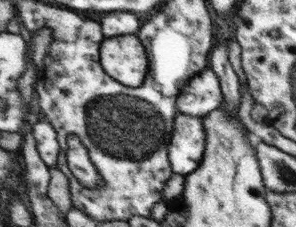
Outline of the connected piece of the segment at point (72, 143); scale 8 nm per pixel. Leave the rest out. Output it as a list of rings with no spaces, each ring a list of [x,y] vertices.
[[[70,136],[66,148],[67,168],[71,176],[86,188],[96,188],[102,184],[102,176],[98,174],[95,166],[87,155],[87,150],[82,144]]]

